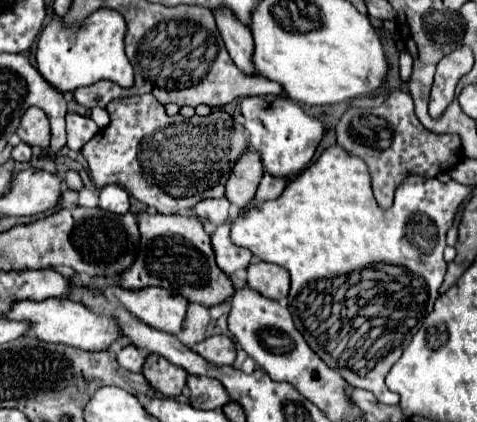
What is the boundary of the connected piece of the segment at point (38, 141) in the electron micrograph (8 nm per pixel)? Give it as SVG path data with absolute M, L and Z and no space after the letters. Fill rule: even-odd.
M29 108L17 128L19 138L33 148L47 148L51 140L49 120L41 108Z

